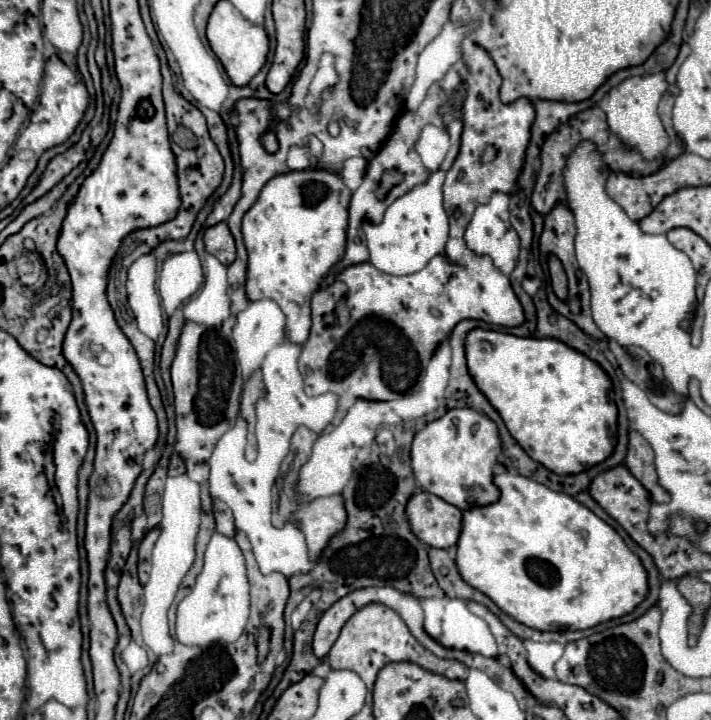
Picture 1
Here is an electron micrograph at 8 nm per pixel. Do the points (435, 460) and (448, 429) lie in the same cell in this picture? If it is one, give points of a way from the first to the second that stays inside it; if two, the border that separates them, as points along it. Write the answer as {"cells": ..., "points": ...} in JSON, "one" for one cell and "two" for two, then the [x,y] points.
{"cells":"one","points":[[440,445]]}

